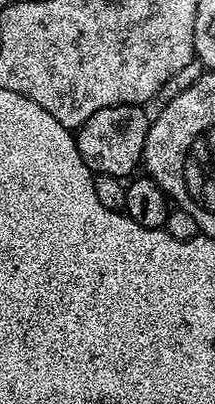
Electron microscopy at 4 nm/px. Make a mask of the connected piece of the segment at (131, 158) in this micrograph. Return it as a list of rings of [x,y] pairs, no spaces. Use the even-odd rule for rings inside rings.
[[[144,105],[103,108],[95,112],[95,116],[91,116],[76,131],[79,156],[83,156],[87,168],[93,171],[94,175],[125,180],[134,173],[132,170],[136,166],[138,169],[142,165],[141,153],[145,147],[151,121],[150,115],[145,115],[145,109]]]

